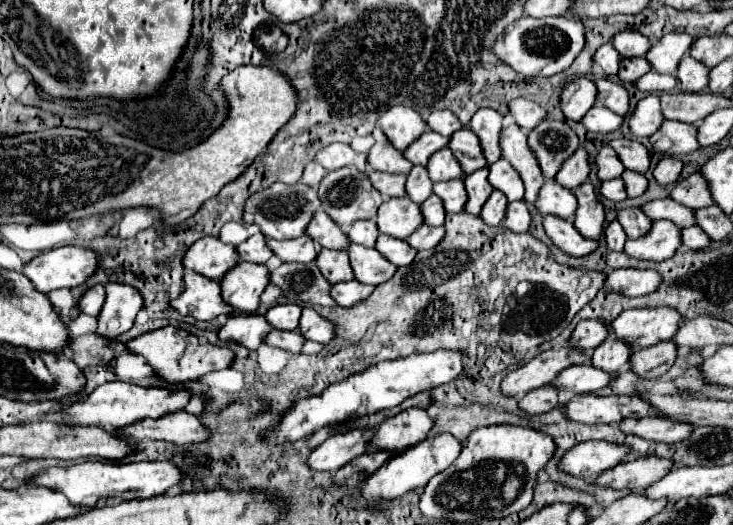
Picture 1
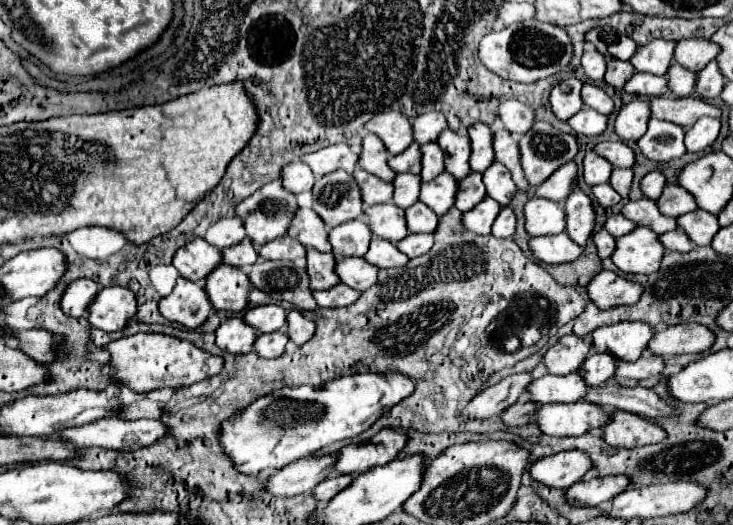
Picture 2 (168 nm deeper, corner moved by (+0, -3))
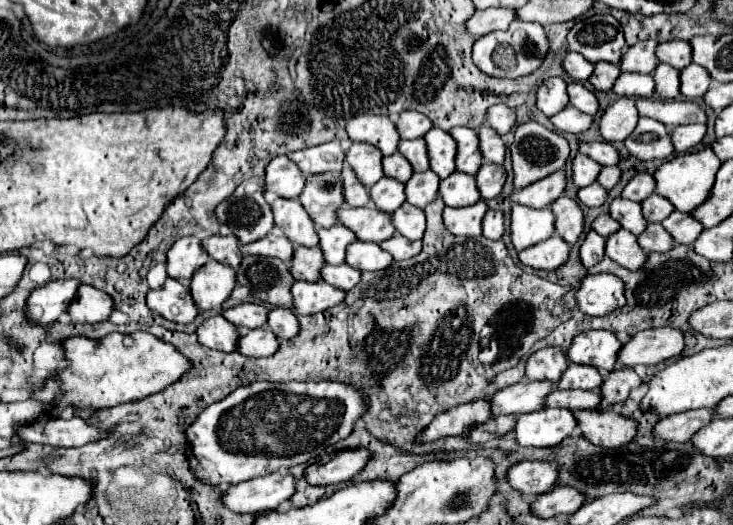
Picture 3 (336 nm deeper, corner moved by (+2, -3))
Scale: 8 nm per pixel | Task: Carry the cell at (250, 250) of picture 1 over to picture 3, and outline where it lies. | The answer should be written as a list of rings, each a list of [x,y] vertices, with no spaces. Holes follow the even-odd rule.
[[[235,234],[229,236],[211,236],[207,240],[203,240],[203,248],[205,252],[223,264],[229,264],[231,268],[237,268],[241,264],[241,242],[237,240]]]

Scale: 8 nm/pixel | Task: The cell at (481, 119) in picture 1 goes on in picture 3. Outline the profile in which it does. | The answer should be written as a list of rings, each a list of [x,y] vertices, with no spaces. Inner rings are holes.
[[[461,126],[461,128],[453,128],[451,136],[457,142],[457,170],[465,174],[477,174],[483,164],[477,132]]]

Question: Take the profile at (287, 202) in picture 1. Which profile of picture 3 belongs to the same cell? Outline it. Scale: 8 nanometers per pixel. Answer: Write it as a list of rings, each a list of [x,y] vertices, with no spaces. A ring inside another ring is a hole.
[[[251,178],[245,180],[231,198],[223,200],[217,208],[217,218],[233,228],[233,234],[243,242],[255,242],[259,238],[265,238],[273,222],[273,210],[263,198],[265,192],[265,180],[263,178]]]

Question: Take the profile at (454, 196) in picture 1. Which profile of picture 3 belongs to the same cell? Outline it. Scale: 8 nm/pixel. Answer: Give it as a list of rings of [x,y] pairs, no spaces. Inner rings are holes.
[[[431,170],[413,174],[411,180],[405,184],[407,202],[411,202],[419,208],[425,208],[439,196],[439,182],[441,182],[441,178],[435,176],[435,172],[431,172]]]

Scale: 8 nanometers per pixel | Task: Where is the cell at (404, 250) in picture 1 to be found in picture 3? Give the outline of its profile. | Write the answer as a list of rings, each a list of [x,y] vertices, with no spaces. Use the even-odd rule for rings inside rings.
[[[355,240],[355,244],[351,244],[347,248],[347,260],[345,262],[353,268],[359,268],[361,272],[367,272],[367,270],[387,268],[393,262],[393,256],[389,252],[385,252],[379,244]]]

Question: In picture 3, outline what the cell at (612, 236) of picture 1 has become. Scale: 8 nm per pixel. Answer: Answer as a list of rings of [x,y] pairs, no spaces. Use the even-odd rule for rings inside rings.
[[[591,230],[581,244],[581,262],[585,264],[585,268],[591,268],[603,258],[605,258],[605,238]]]

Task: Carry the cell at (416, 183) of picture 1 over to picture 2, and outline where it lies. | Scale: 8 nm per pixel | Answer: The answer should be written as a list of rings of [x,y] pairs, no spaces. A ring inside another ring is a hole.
[[[397,174],[393,178],[393,202],[399,208],[409,208],[411,204],[417,202],[419,198],[419,184],[421,184],[421,176],[415,174]]]

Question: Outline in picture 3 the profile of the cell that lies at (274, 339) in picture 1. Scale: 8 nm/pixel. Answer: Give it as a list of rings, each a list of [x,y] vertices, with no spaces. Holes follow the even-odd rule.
[[[269,328],[245,332],[239,340],[239,352],[243,356],[263,358],[263,356],[273,356],[277,350],[279,350],[279,340]]]

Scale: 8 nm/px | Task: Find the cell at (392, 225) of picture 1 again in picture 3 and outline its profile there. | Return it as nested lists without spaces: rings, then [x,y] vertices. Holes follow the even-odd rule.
[[[363,206],[363,208],[341,208],[339,220],[351,228],[359,240],[381,244],[383,240],[389,240],[395,234],[395,226],[391,220],[391,214],[381,212],[375,206]]]

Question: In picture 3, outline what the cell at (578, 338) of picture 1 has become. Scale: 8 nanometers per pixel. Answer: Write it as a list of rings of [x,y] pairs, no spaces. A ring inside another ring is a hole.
[[[549,346],[549,348],[537,350],[535,354],[529,356],[527,376],[529,376],[529,380],[543,380],[545,378],[545,380],[557,382],[567,366],[569,366],[567,354],[557,346]]]

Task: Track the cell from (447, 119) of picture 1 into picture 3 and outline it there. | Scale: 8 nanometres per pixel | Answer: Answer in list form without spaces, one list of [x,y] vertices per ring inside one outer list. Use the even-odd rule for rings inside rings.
[[[415,110],[401,112],[401,116],[397,120],[397,130],[399,130],[403,140],[423,138],[431,128],[433,128],[433,122],[427,116],[415,112]]]

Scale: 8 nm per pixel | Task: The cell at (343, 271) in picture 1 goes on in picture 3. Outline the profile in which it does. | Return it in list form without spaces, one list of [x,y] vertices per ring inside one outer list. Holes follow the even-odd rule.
[[[319,246],[315,248],[297,248],[293,256],[293,266],[291,274],[295,280],[305,280],[305,282],[319,282],[321,278],[321,268],[325,266],[323,250]]]

